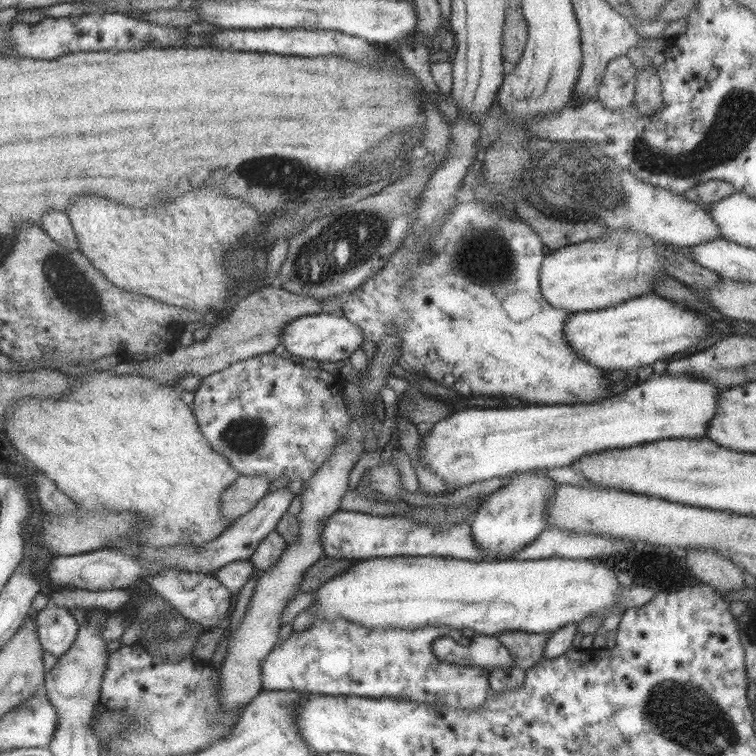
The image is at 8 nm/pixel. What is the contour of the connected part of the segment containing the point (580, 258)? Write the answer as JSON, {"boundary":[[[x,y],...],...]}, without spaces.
{"boundary":[[[609,229],[603,237],[552,249],[545,255],[539,270],[539,291],[551,307],[570,313],[617,306],[623,300],[653,293],[657,278],[666,275],[659,261],[663,250],[689,253],[689,248],[659,243],[647,235]]]}

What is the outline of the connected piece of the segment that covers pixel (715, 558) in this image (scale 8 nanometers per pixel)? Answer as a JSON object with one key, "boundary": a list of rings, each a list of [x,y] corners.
{"boundary":[[[687,547],[685,557],[695,582],[705,583],[724,594],[743,588],[743,577],[739,567],[723,555],[719,555],[717,551]]]}

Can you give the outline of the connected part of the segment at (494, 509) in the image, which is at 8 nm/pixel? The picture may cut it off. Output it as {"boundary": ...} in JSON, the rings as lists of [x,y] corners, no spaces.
{"boundary":[[[545,469],[517,472],[510,477],[506,485],[503,484],[485,496],[478,510],[472,514],[469,530],[471,537],[475,545],[489,557],[507,558],[507,555],[533,542],[535,537],[547,527],[546,507],[554,498],[556,482],[545,475]]]}

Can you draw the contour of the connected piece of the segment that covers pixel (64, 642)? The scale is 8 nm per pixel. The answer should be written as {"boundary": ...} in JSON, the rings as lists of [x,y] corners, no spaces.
{"boundary":[[[51,604],[32,615],[42,650],[55,657],[65,654],[76,640],[78,624],[73,615],[67,612],[67,608]]]}

